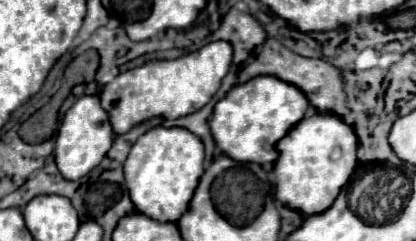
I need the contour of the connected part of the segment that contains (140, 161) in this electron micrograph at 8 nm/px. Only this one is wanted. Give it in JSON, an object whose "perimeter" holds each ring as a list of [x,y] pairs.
{"perimeter":[[[156,126],[136,140],[126,162],[124,176],[130,198],[138,212],[160,220],[176,222],[188,208],[198,180],[204,172],[204,144],[186,128]]]}

